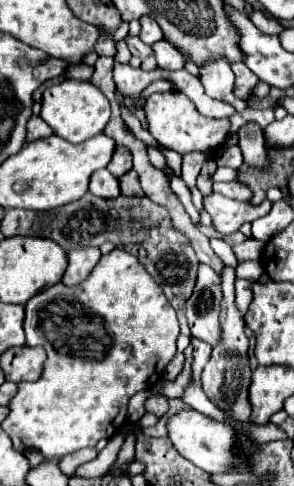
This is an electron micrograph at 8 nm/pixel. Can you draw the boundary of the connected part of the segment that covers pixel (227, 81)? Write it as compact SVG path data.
M222 57L208 61L208 63L204 63L204 67L200 67L200 83L204 85L204 91L208 97L224 101L239 112L248 106L247 101L238 99L232 93L234 73L230 69L230 63L224 61Z

